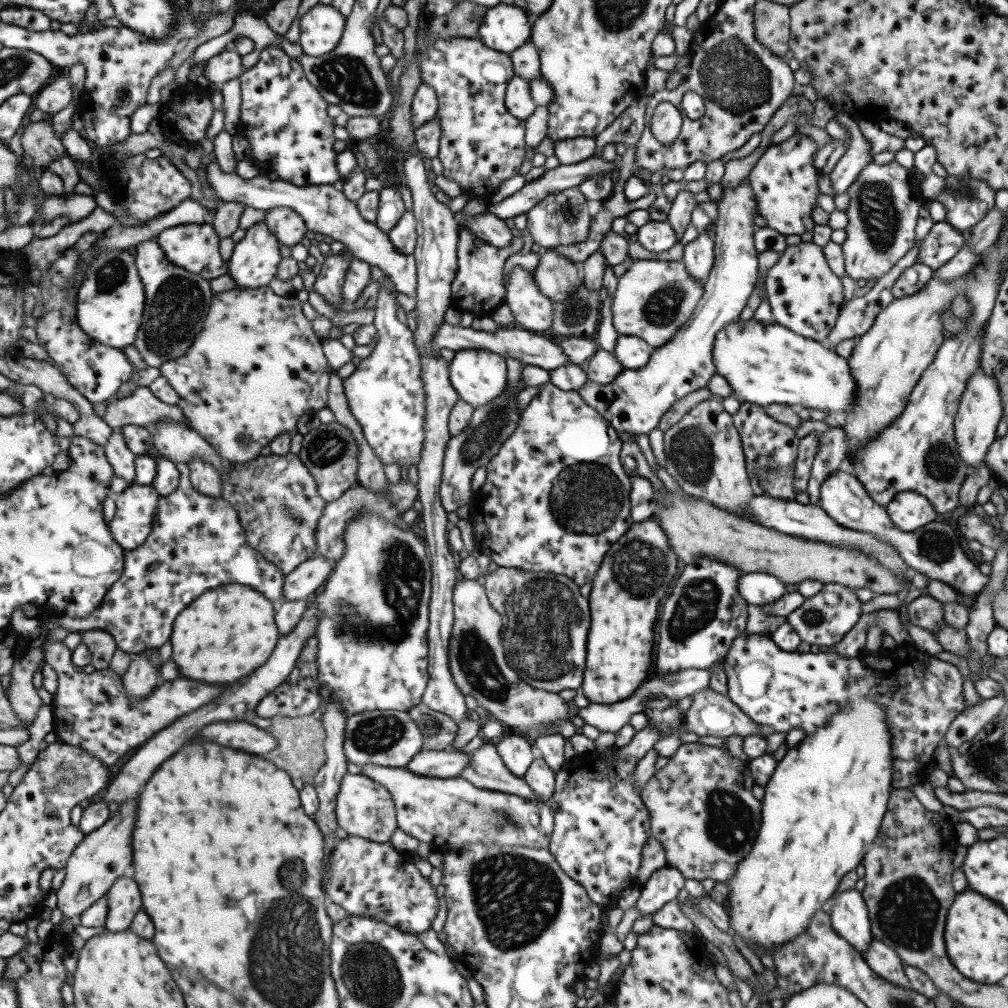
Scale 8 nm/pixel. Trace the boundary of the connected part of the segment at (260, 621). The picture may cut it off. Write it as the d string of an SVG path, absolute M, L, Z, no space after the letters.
M228 584L223 587L213 588L205 592L197 604L191 603L177 617L177 628L174 627L172 639L172 659L176 667L181 668L181 674L191 680L201 680L207 684L229 684L237 682L243 676L255 672L255 668L263 666L273 650L277 648L280 640L280 628L275 622L275 610L272 600L267 600L261 592L253 590L246 584Z

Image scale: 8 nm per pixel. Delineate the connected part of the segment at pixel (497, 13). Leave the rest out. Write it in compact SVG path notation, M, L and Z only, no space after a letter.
M497 3L482 16L476 38L487 48L508 54L530 38L531 20L516 5Z

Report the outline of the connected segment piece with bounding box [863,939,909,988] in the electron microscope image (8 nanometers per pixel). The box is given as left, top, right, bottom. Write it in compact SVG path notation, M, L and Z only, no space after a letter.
M872 939L863 958L867 966L883 980L895 986L909 987L907 977L903 972L903 962L899 960L892 948L885 946L881 941Z

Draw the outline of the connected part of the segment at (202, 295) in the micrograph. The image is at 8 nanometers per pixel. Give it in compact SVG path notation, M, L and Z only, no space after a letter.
M157 240L142 242L136 247L136 265L146 288L144 318L135 347L149 367L161 368L169 360L185 356L203 330L213 304L211 281L171 262Z

